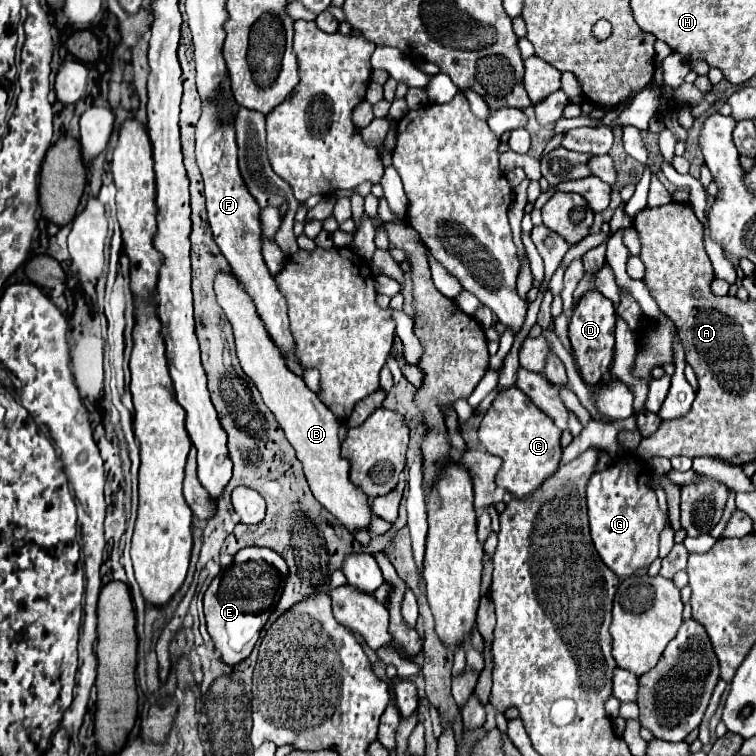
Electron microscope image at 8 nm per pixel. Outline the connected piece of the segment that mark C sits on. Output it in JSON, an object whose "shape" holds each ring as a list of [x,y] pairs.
{"shape":[[[518,387],[500,389],[478,427],[478,439],[482,447],[490,455],[502,459],[502,467],[496,473],[496,485],[510,491],[518,499],[532,495],[532,491],[538,489],[542,481],[558,469],[562,455],[560,433],[562,431],[552,423],[552,419],[548,419],[548,415]]]}

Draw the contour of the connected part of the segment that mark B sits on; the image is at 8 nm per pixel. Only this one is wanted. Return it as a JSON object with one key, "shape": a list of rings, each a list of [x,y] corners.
{"shape":[[[220,271],[214,279],[214,291],[218,297],[218,305],[224,309],[234,329],[236,353],[238,353],[240,365],[244,373],[252,379],[252,383],[258,387],[266,407],[274,413],[276,421],[286,433],[286,439],[296,449],[296,455],[304,465],[304,473],[312,487],[314,497],[340,523],[344,523],[350,533],[354,533],[356,529],[366,529],[370,523],[368,497],[358,487],[354,487],[348,479],[350,463],[340,457],[340,441],[338,441],[340,421],[328,411],[328,407],[324,407],[318,395],[306,387],[304,379],[288,369],[278,345],[268,335],[260,315],[256,315],[252,297],[244,289],[244,285],[240,285],[240,279],[236,279],[232,271],[230,273]]]}

